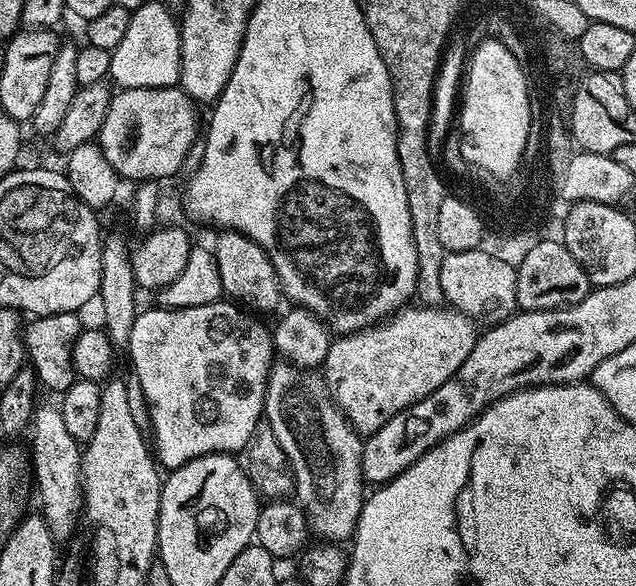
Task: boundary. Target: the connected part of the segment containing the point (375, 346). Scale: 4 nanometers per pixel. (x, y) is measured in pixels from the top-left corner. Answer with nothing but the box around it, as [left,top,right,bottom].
[321,304,477,436]

